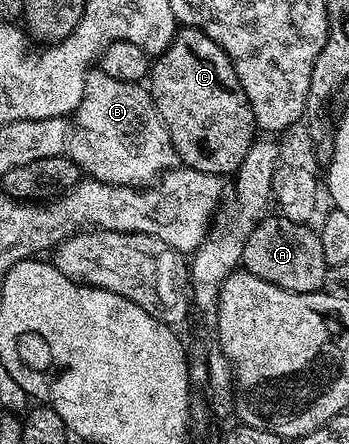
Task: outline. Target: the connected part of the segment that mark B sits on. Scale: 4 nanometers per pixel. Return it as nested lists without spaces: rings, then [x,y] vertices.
[[[100,70],[89,71],[85,76],[85,93],[77,111],[72,113],[71,124],[75,134],[70,135],[67,155],[80,166],[88,179],[104,184],[141,188],[152,185],[166,172],[178,167],[177,151],[167,134],[167,126],[157,112],[148,87],[140,83],[119,82]]]

